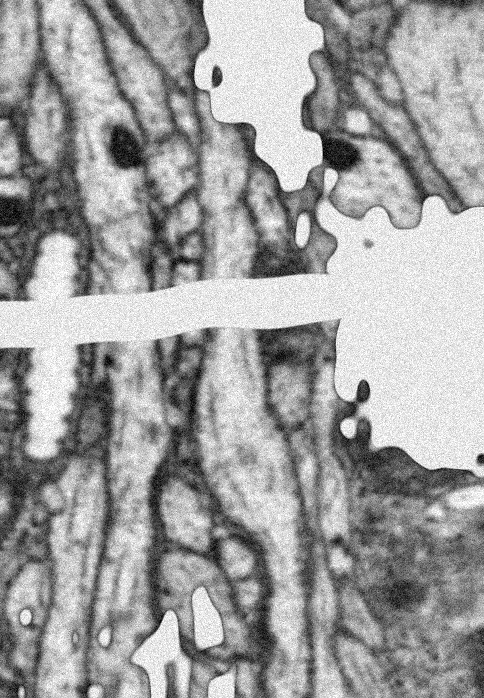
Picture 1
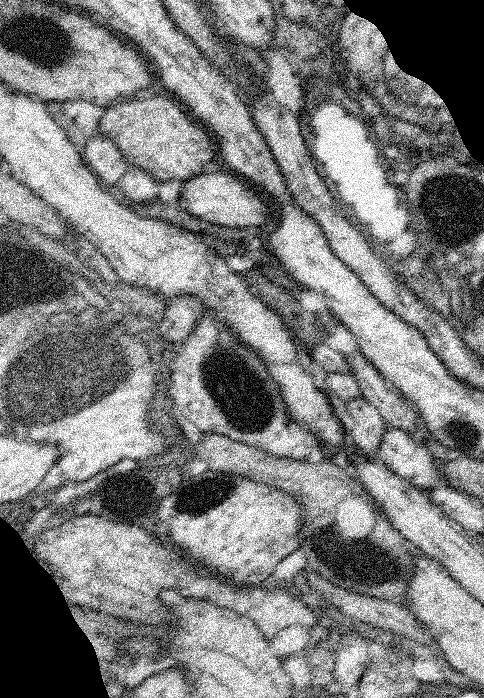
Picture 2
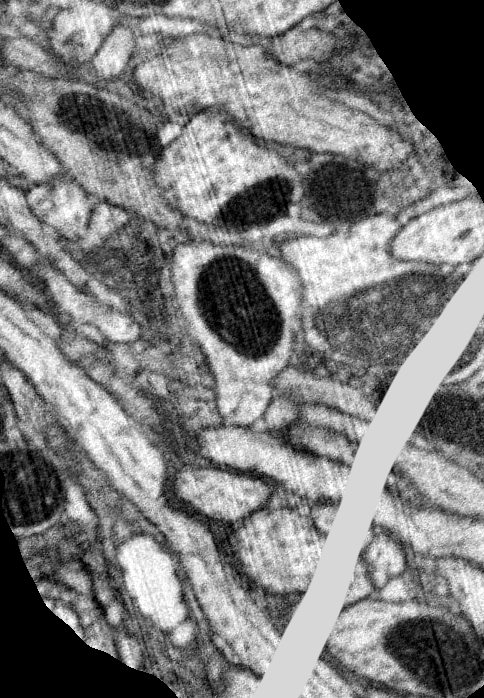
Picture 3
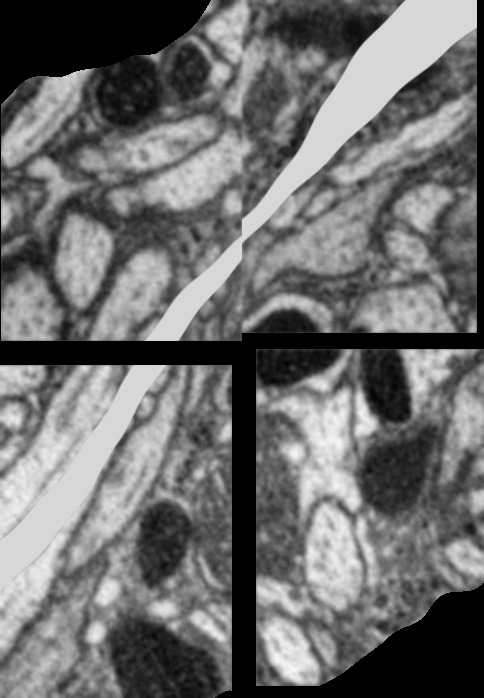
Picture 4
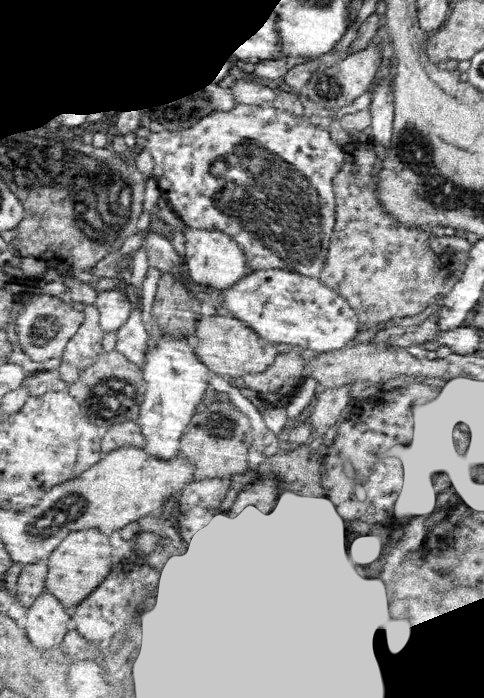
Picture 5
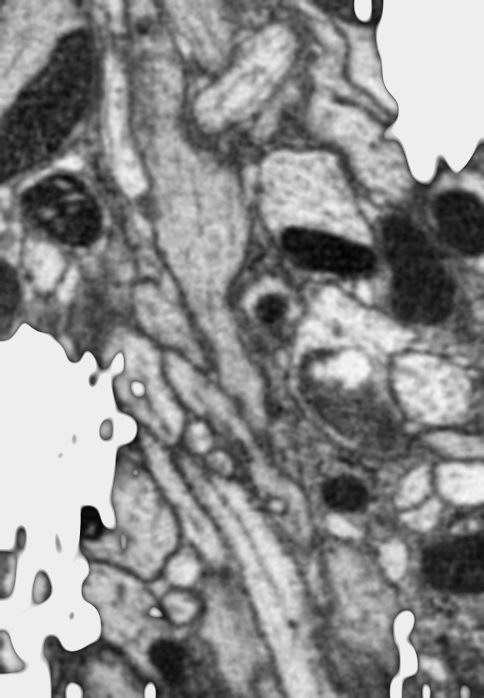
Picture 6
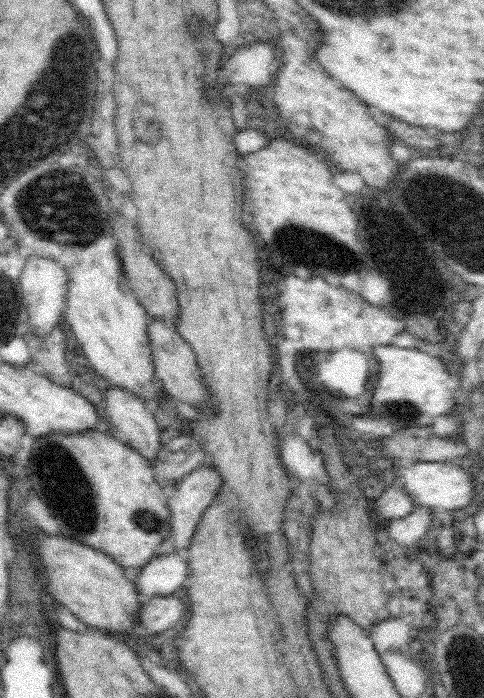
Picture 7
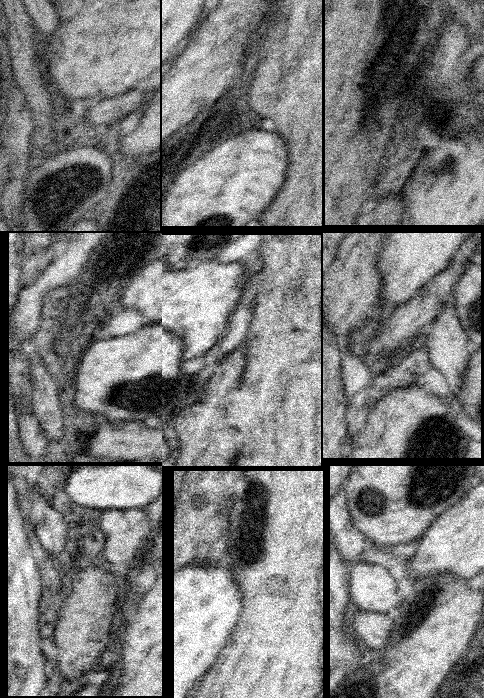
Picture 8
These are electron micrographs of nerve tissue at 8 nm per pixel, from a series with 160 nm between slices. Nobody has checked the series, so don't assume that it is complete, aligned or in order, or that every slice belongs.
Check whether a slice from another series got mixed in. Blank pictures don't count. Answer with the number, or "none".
5

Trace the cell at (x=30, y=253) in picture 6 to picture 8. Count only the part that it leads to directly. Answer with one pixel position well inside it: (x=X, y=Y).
(x=446, y=342)

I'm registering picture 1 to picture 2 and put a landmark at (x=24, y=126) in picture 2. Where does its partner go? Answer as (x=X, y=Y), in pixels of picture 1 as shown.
(x=280, y=685)

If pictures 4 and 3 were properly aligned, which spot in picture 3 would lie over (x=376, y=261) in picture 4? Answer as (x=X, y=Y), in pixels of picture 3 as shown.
(x=130, y=220)

